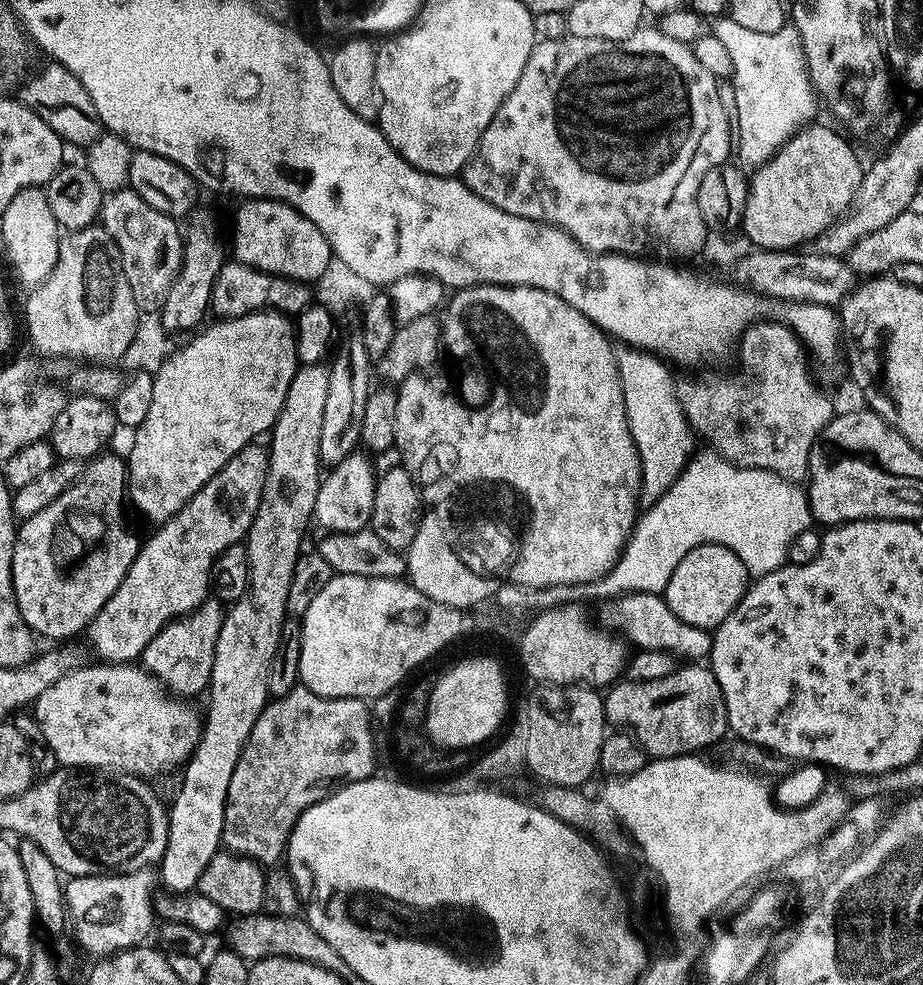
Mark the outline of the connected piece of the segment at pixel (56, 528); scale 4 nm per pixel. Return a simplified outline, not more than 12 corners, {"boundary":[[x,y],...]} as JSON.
{"boundary":[[101,454],[17,527],[12,593],[37,637],[87,629],[141,541]]}

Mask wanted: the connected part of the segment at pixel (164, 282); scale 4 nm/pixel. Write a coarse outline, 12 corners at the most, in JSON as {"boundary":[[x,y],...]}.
{"boundary":[[129,187],[99,219],[137,309],[159,313],[180,274],[177,221]]}

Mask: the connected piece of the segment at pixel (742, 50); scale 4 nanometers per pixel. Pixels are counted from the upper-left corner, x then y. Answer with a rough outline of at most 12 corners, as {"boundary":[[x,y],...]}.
{"boundary":[[721,19],[739,163],[766,164],[818,109],[799,34]]}

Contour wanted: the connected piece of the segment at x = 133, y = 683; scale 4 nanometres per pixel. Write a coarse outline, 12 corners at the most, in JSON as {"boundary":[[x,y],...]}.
{"boundary":[[143,667],[57,676],[34,719],[64,766],[141,778],[201,713]]}

